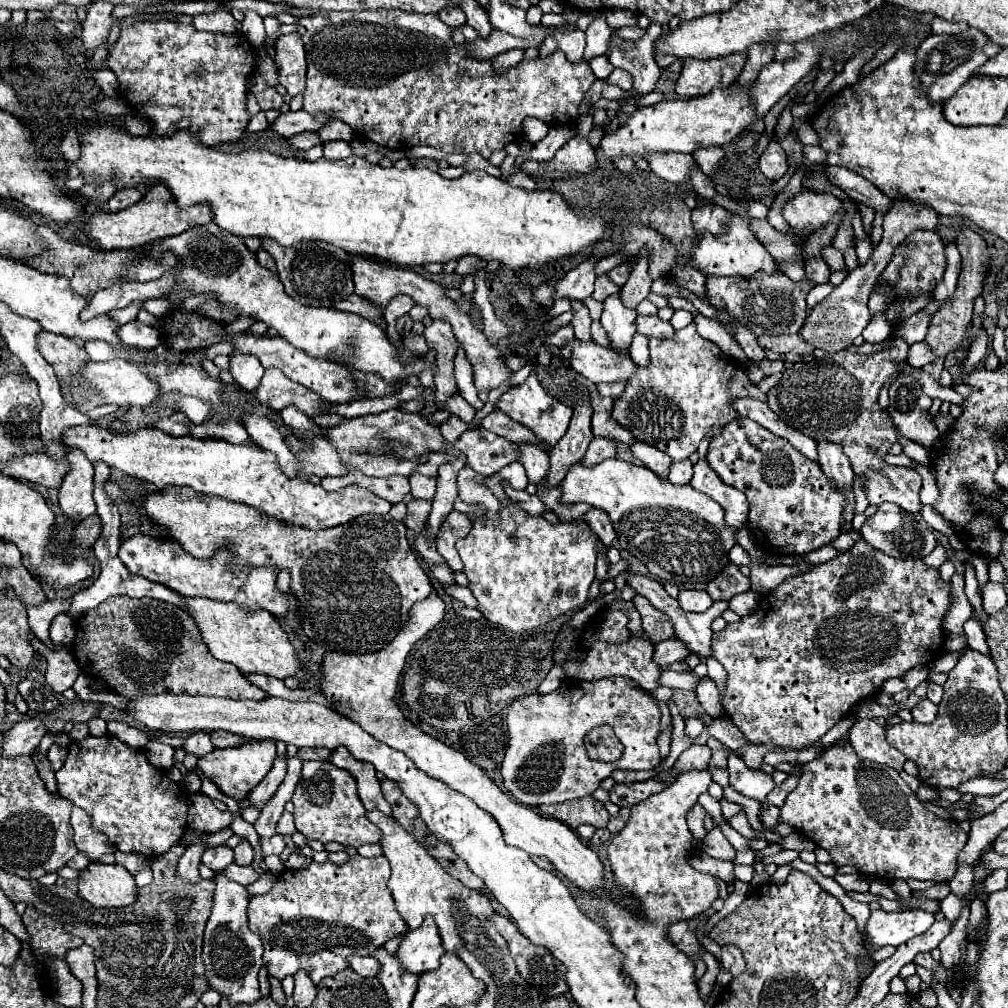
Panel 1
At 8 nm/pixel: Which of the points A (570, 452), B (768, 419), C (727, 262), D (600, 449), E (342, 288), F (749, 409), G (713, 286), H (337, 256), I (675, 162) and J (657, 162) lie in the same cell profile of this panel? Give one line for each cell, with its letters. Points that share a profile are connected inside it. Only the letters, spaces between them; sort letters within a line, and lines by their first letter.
A
B F
C
D
E H
G
I J

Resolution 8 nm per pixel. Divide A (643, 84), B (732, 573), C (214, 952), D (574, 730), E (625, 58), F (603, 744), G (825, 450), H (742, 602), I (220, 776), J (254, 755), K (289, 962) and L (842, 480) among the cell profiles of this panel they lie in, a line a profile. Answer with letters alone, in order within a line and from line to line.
A E
B
C
D
F
G L
H
I J
K

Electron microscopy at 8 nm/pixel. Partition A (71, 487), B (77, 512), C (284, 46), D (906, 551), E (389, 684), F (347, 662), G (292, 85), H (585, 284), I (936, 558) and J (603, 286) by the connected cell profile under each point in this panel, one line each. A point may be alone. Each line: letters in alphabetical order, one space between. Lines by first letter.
A B
C G
D
E F
H
I
J

